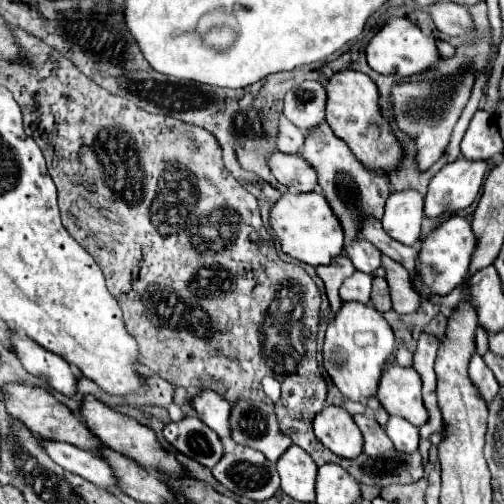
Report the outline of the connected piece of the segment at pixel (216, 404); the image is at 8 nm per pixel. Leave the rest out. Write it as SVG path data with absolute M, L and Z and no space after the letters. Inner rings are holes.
M202 391L192 399L192 407L196 409L198 417L218 433L218 437L230 437L230 411L232 405L222 397L212 391Z

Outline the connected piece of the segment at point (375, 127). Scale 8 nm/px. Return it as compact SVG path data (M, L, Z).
M344 69L338 71L330 77L328 85L326 85L326 93L328 93L328 101L326 101L326 123L332 127L332 131L346 141L346 145L350 147L350 151L354 153L354 157L370 171L376 173L392 173L402 165L404 159L404 149L398 141L398 137L394 135L390 121L382 115L380 109L380 93L376 83L360 73L360 71L352 71L352 69Z

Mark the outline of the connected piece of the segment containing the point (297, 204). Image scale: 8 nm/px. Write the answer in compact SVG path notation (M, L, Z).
M284 193L270 211L270 223L280 239L280 249L308 265L328 265L344 251L344 231L322 193Z

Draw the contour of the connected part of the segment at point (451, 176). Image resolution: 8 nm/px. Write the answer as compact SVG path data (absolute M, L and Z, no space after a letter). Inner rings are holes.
M458 157L452 163L446 163L430 181L428 193L424 197L424 215L426 217L440 217L442 213L454 213L458 209L466 209L476 199L482 179L486 173L486 161L468 161Z

